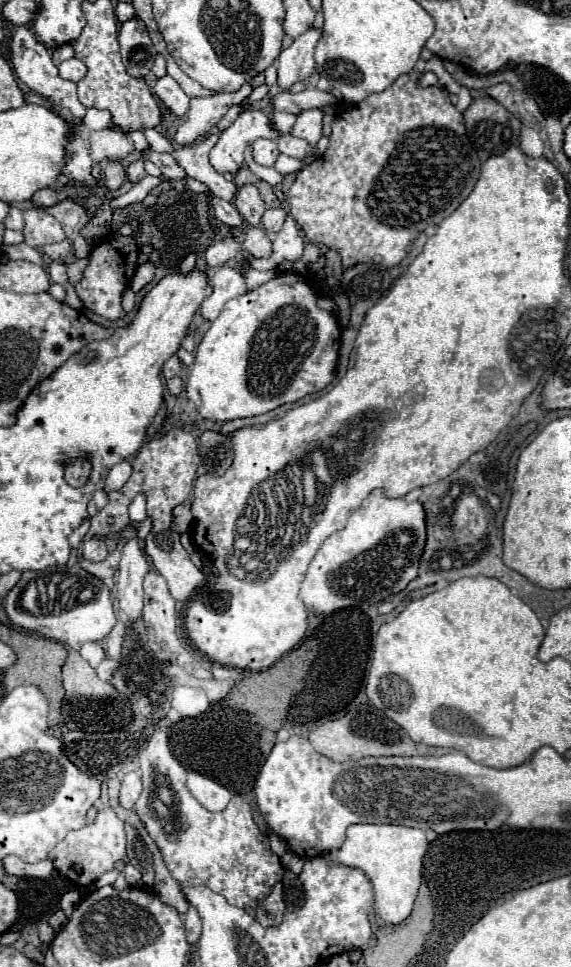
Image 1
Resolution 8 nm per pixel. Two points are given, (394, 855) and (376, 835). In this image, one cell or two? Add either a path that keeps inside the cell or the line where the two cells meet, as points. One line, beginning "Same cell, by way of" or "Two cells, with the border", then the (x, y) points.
Same cell, by way of (382, 846)

